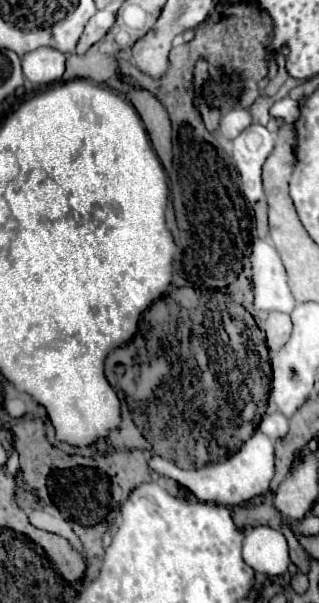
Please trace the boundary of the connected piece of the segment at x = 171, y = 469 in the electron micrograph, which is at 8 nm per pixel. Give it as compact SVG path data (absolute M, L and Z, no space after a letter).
M257 431L249 441L245 441L245 445L233 457L229 457L221 463L183 471L183 469L175 467L173 463L159 459L159 463L155 465L155 471L163 473L163 475L175 479L179 485L187 487L199 501L235 507L269 489L269 483L273 479L273 441L267 435L263 435L261 431Z

